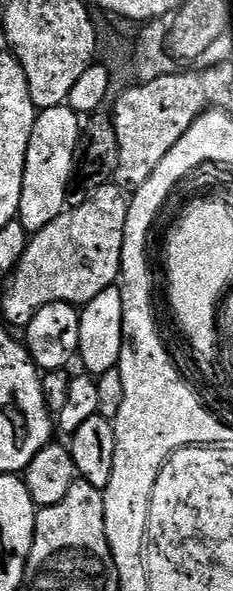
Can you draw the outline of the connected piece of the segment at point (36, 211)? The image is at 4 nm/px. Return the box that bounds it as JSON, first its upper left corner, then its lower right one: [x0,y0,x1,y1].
[17,104,82,236]

